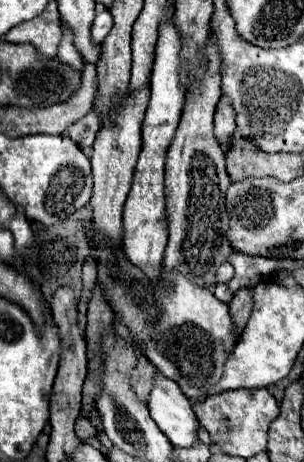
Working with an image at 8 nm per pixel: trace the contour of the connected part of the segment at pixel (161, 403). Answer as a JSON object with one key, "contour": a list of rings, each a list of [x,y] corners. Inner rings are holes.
{"contour":[[[158,374],[150,390],[148,410],[158,428],[168,436],[174,446],[192,446],[196,442],[198,422],[192,412],[190,400],[182,394],[180,386],[170,378]]]}

